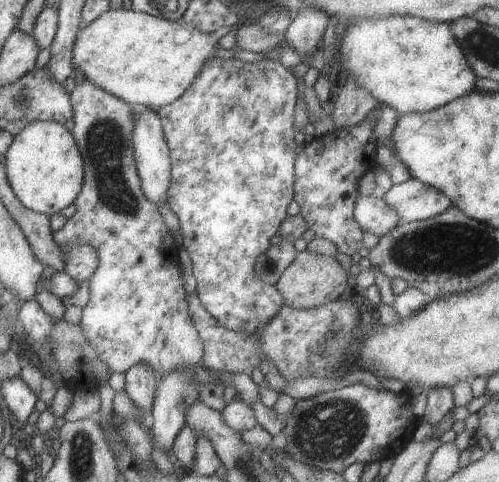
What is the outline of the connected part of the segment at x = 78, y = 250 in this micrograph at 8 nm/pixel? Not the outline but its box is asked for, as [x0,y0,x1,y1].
[61,245,98,283]

